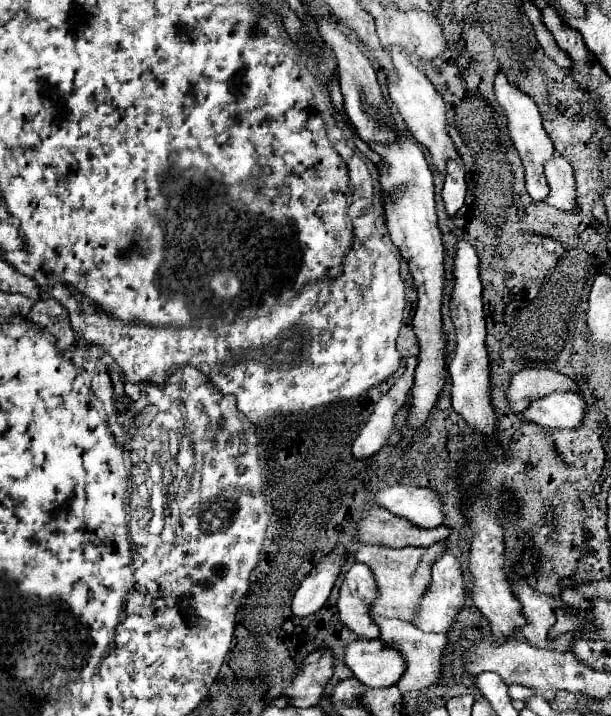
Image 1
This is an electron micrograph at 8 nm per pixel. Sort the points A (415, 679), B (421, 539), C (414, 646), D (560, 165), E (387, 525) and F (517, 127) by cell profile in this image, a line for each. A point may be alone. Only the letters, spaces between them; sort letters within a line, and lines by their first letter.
A C
B E
D
F

